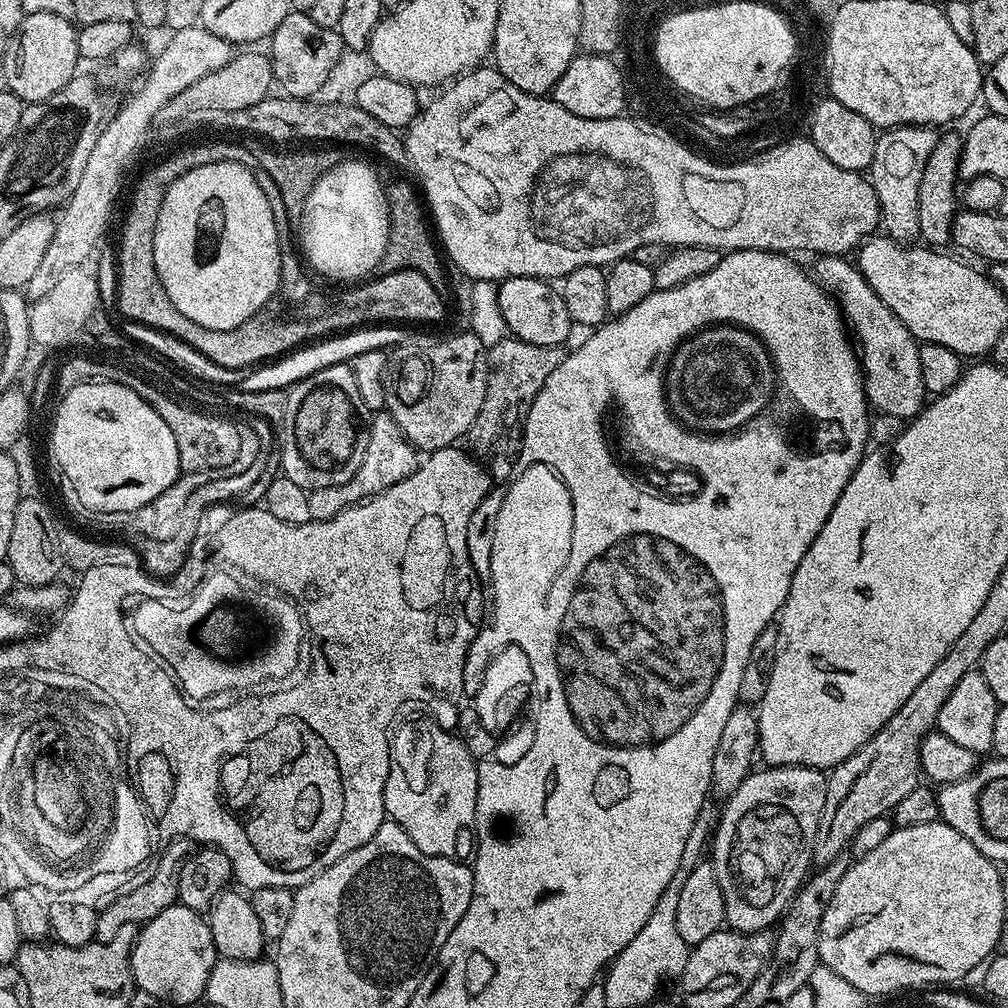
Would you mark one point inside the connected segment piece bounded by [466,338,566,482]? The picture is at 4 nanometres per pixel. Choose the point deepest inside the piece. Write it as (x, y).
(516, 369)

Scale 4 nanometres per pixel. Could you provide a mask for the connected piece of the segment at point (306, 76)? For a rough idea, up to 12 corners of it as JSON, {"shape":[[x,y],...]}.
{"shape":[[295,10],[270,37],[272,79],[319,97],[346,56],[337,29]]}

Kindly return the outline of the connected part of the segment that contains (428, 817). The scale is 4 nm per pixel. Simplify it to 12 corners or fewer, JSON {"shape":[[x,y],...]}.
{"shape":[[455,731],[391,737],[384,811],[422,854],[474,852],[478,760]]}

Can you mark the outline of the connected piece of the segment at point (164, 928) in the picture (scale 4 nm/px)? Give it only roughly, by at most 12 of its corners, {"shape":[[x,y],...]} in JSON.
{"shape":[[179,902],[143,925],[136,987],[201,999],[217,962],[201,913]]}

